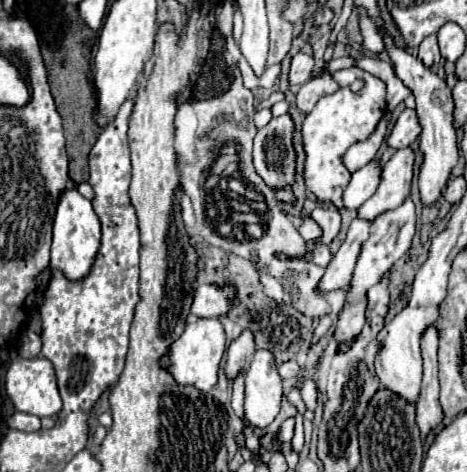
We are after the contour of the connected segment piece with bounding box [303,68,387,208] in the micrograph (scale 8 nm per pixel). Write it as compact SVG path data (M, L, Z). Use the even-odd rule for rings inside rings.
M361 68L339 70L333 74L333 78L337 80L339 90L331 96L321 98L303 122L303 142L307 154L305 182L309 192L313 192L317 200L331 202L337 208L343 208L343 190L351 178L351 172L347 170L343 156L353 144L365 142L373 134L375 126L379 124L387 110L387 102L385 102L385 84L379 78L371 76L369 72L363 72ZM355 78L361 78L365 82L361 94L353 94L349 90Z

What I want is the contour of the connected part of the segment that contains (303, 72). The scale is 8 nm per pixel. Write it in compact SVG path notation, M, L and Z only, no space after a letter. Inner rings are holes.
M305 52L295 54L293 60L291 60L291 74L289 74L291 84L307 82L311 78L311 74L313 74L313 66L315 66L313 54L305 54Z

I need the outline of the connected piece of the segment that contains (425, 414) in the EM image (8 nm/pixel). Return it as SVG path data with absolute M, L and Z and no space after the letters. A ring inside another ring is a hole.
M427 326L421 338L421 356L423 356L423 386L417 402L417 426L421 438L443 422L443 408L439 404L439 382L437 382L437 330Z

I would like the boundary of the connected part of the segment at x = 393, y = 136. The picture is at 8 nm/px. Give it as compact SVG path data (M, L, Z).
M405 108L403 114L397 118L389 138L387 138L387 144L391 148L407 148L411 146L419 136L419 116L415 114L413 108Z

